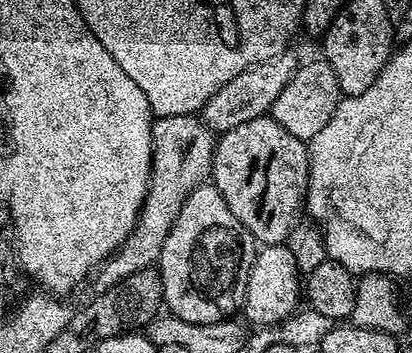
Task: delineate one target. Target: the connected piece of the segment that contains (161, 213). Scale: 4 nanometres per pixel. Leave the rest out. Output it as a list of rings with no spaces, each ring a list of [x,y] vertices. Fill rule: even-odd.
[[[193,114],[164,116],[155,118],[152,128],[153,160],[150,163],[150,184],[142,202],[138,223],[96,274],[99,287],[106,289],[115,286],[120,280],[154,266],[162,254],[164,240],[171,232],[180,209],[187,202],[187,197],[196,187],[203,185],[213,173],[215,131],[201,117]]]

